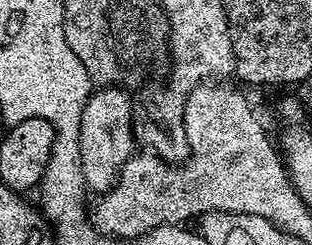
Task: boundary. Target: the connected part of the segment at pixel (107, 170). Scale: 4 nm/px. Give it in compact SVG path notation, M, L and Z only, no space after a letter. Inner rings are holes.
M98 88L91 93L84 104L84 112L80 116L80 156L82 157L82 178L87 191L95 190L101 196L115 186L127 165L126 162L134 154L134 106L125 89Z

